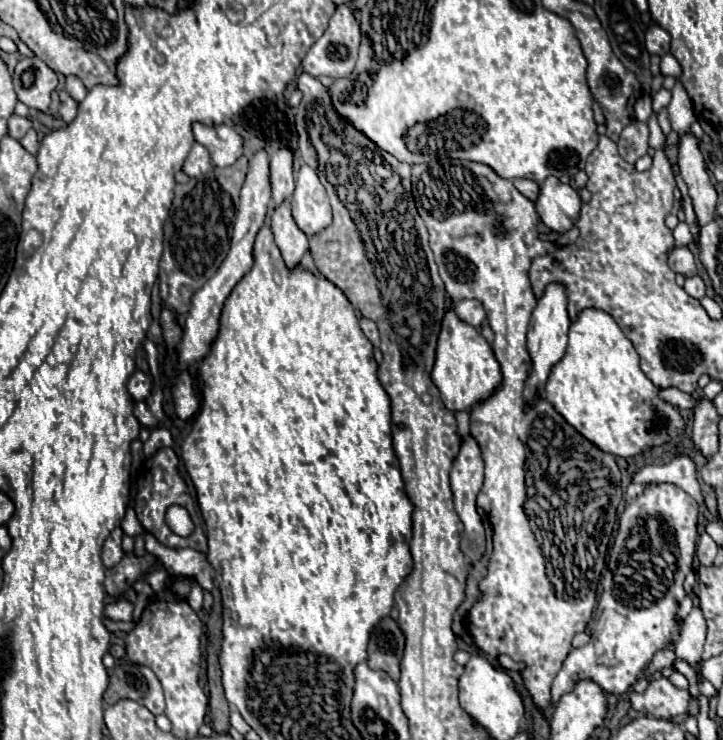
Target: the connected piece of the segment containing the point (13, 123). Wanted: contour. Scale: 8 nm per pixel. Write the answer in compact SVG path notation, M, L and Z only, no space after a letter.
M12 114L10 120L8 120L8 134L16 140L20 140L30 128L32 128L32 122L28 118L18 116L18 114Z

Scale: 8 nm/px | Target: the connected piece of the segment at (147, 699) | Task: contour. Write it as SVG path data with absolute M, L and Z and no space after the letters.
M136 664L136 666L138 666L138 670L142 672L144 678L148 680L148 694L144 696L142 704L144 704L154 716L164 714L164 708L166 708L166 704L164 704L164 694L162 694L162 686L160 686L156 674L154 674L150 668L146 668L146 666L140 666L140 664Z

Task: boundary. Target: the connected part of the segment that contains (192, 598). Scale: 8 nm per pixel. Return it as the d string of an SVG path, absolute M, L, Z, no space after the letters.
M192 584L192 590L190 590L190 594L188 594L188 604L190 604L196 612L202 610L202 588L200 588L198 584Z

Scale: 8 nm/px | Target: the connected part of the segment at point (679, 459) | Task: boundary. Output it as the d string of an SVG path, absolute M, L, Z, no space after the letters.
M678 454L670 464L644 466L632 474L632 482L638 482L638 484L648 484L654 480L656 482L672 482L676 486L682 486L698 504L704 502L700 484L696 480L694 460L688 454Z

